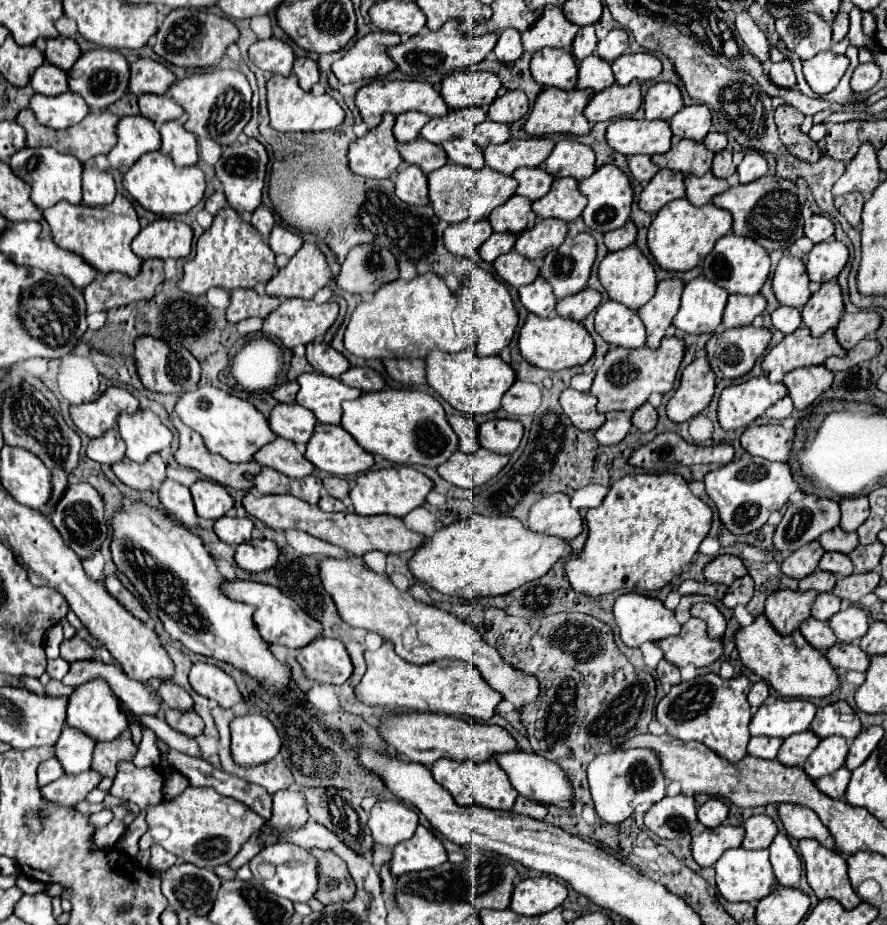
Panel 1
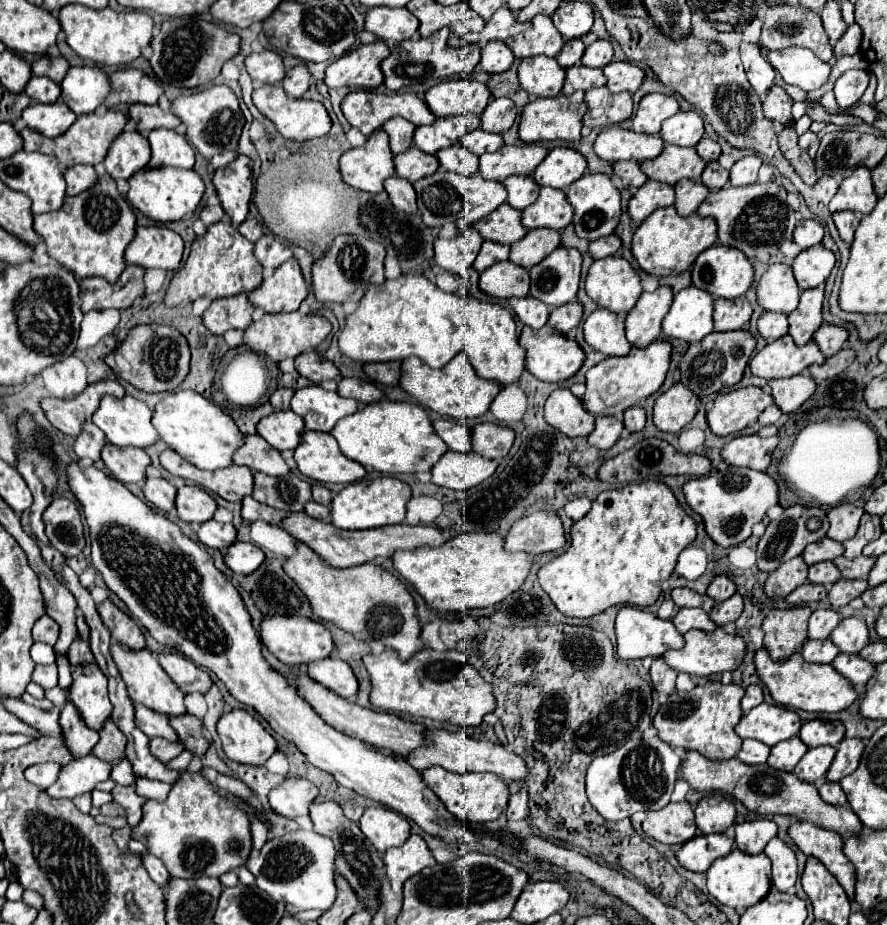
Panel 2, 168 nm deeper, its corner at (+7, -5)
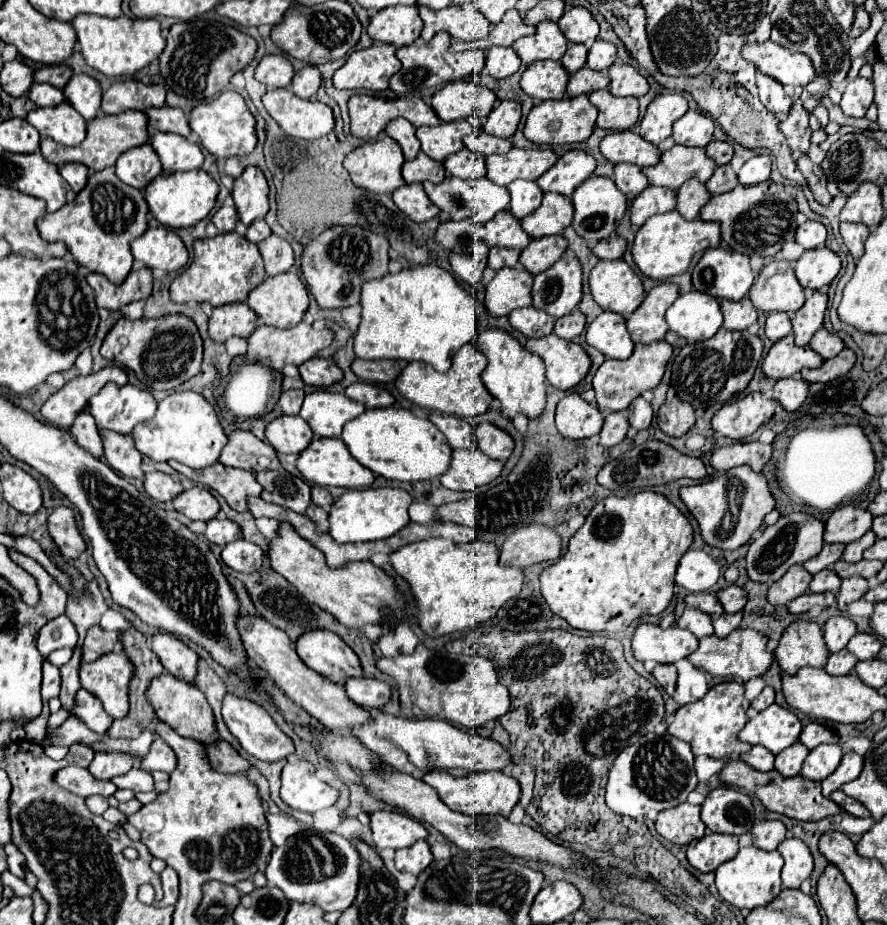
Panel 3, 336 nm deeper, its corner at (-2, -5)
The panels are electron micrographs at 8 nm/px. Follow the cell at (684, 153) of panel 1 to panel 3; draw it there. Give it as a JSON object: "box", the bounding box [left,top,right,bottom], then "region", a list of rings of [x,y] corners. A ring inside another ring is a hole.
{"box":[644,145,716,191],"region":[[[674,145],[662,153],[658,165],[644,169],[644,175],[648,177],[650,185],[676,191],[684,181],[692,177],[700,179],[700,183],[706,183],[712,177],[714,169],[716,163],[706,155],[704,149]]]}

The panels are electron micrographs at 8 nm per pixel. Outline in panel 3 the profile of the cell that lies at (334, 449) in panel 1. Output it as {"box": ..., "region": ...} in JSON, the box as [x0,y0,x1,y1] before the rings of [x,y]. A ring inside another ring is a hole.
{"box":[296,437,374,489],"region":[[[322,437],[312,439],[312,443],[298,455],[296,467],[308,483],[322,485],[322,487],[332,485],[332,487],[346,487],[346,489],[362,489],[362,487],[370,487],[374,481],[372,471],[368,471],[366,467],[360,467],[360,463],[352,459],[342,439],[322,439]]]}

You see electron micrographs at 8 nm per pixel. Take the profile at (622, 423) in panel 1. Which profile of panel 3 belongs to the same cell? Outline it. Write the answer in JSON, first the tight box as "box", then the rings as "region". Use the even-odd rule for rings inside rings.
{"box":[600,413,628,447],"region":[[[606,413],[604,415],[604,427],[600,431],[600,445],[602,447],[614,447],[618,445],[628,431],[628,417],[624,413]]]}

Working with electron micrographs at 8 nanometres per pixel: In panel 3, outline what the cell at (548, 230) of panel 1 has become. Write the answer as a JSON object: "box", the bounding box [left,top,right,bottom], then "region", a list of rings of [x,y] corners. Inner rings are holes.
{"box":[520,235,568,275],"region":[[[562,235],[532,239],[530,245],[526,249],[522,249],[520,263],[528,273],[538,275],[538,273],[550,269],[562,257],[566,247],[568,247],[568,241]]]}

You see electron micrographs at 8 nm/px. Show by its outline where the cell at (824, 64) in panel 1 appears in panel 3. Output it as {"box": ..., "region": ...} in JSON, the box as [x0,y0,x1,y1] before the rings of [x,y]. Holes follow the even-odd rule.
{"box":[742,39,816,87],"region":[[[770,39],[762,43],[744,43],[742,57],[748,59],[760,73],[776,79],[784,87],[804,87],[816,77],[808,55],[784,49]]]}

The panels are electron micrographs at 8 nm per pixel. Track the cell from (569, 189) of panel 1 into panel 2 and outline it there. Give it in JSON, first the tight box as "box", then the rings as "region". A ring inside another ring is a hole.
{"box":[523,187,573,229],"region":[[[543,187],[539,199],[523,209],[523,225],[527,229],[549,227],[549,229],[565,229],[573,221],[573,207],[567,201],[567,195],[553,187]]]}

